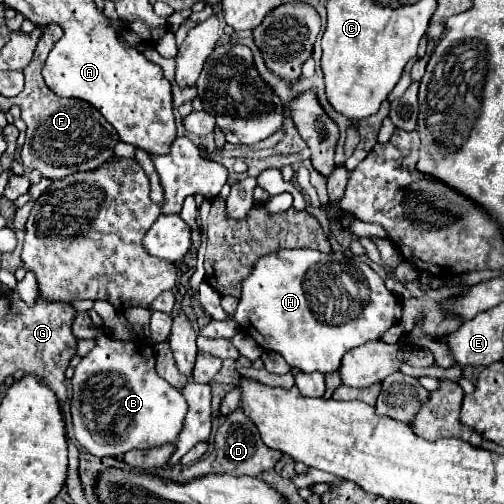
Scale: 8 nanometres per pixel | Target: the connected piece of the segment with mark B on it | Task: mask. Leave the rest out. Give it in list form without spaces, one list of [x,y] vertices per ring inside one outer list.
[[[108,335],[96,339],[96,347],[82,357],[80,365],[74,369],[72,385],[72,423],[78,443],[96,457],[122,457],[130,449],[158,447],[164,443],[176,443],[186,415],[186,399],[170,383],[166,383],[154,369],[154,351],[142,341],[118,341]]]

